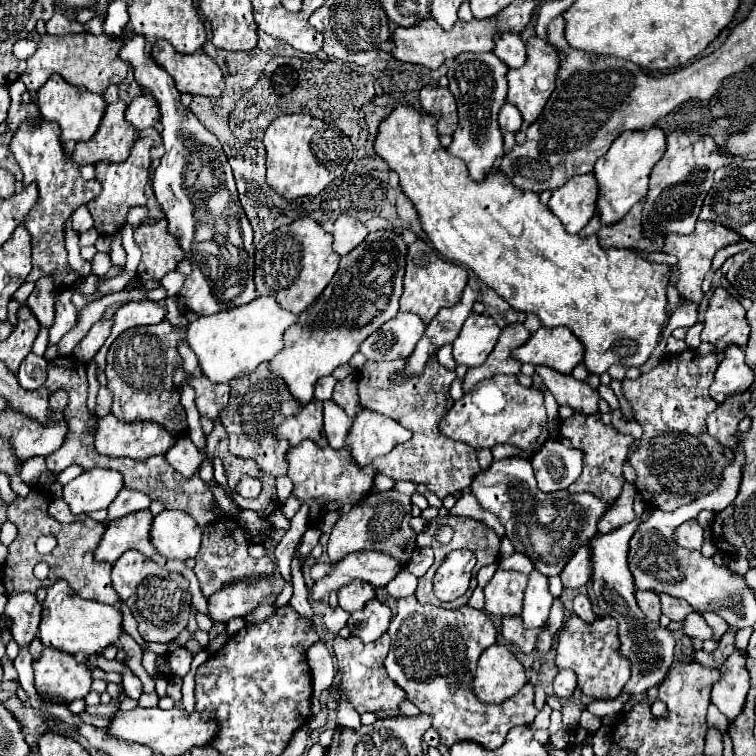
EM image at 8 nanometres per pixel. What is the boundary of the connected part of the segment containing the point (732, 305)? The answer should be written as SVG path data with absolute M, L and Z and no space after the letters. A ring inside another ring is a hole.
M716 287L704 315L702 341L708 341L718 351L724 351L732 343L744 347L748 335L750 325L746 321L746 309L724 287Z

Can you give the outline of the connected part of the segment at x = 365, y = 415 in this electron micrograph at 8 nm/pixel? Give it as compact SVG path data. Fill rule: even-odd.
M362 409L354 417L346 443L356 463L360 467L366 467L374 461L374 457L386 455L398 443L404 443L410 437L412 437L412 431L402 427L392 417Z

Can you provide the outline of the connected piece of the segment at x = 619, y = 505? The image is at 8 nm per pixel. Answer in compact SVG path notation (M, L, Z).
M626 481L620 497L598 519L598 525L596 525L598 531L608 533L608 531L612 531L612 529L616 529L620 525L626 525L628 521L634 521L636 519L636 513L632 509L634 497L636 497L636 487L630 481Z

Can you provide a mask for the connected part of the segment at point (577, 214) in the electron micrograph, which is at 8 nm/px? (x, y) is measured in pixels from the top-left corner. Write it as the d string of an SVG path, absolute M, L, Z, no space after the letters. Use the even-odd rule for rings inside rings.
M578 175L552 191L548 201L550 211L562 221L570 235L576 235L596 211L596 177Z

